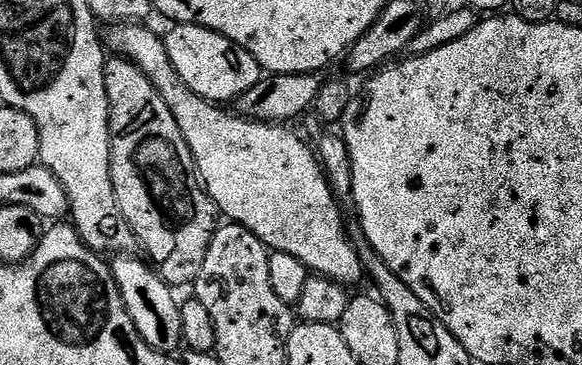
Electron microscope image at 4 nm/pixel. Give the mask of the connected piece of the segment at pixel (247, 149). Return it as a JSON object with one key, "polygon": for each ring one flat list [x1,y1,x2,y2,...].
{"polygon":[[113,23,108,26,109,30,104,30,103,44,110,54,118,57,124,57,126,61,137,65,139,71,143,71,143,75,147,75,147,79,151,79,151,83,155,87,155,91,163,99,163,103,167,103,167,111,171,111,171,115,175,115,175,119,179,123,179,131,183,131,187,147,193,156,193,162,197,164,197,176,201,178,201,184,205,187,205,192,213,202,217,204,220,216,228,219,232,224,241,225,247,231,254,233,257,238,265,244,265,248,283,255,295,255,295,259,299,259,299,263,303,263,309,268,310,274,318,277,329,277,333,281,340,281,346,287,353,287,360,277,363,277,363,268,360,255,357,253,357,246,353,241,349,242,349,237,345,234,345,217,341,214,343,208,342,202,336,199,333,195,331,186,328,185,328,180,325,177,325,172,321,167,321,162,318,161,318,155,297,133,292,133,292,128,286,127,281,123,270,123,268,121,253,121,249,117,242,117,236,112,230,111,228,108,218,107,214,102,203,99,199,95,195,95,191,91,191,87,187,87,187,83,183,83,183,79,179,79,179,71,175,71,175,63,171,63,171,55,167,55,167,47,164,40,160,36,149,30,150,26,145,23]]}

